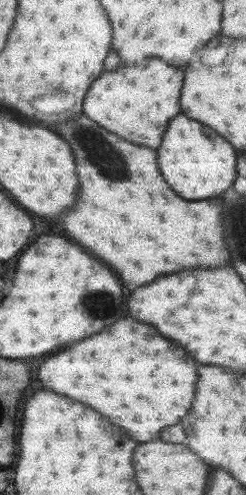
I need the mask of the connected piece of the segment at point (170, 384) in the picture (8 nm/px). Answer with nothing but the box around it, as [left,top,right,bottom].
[39,318,199,442]

